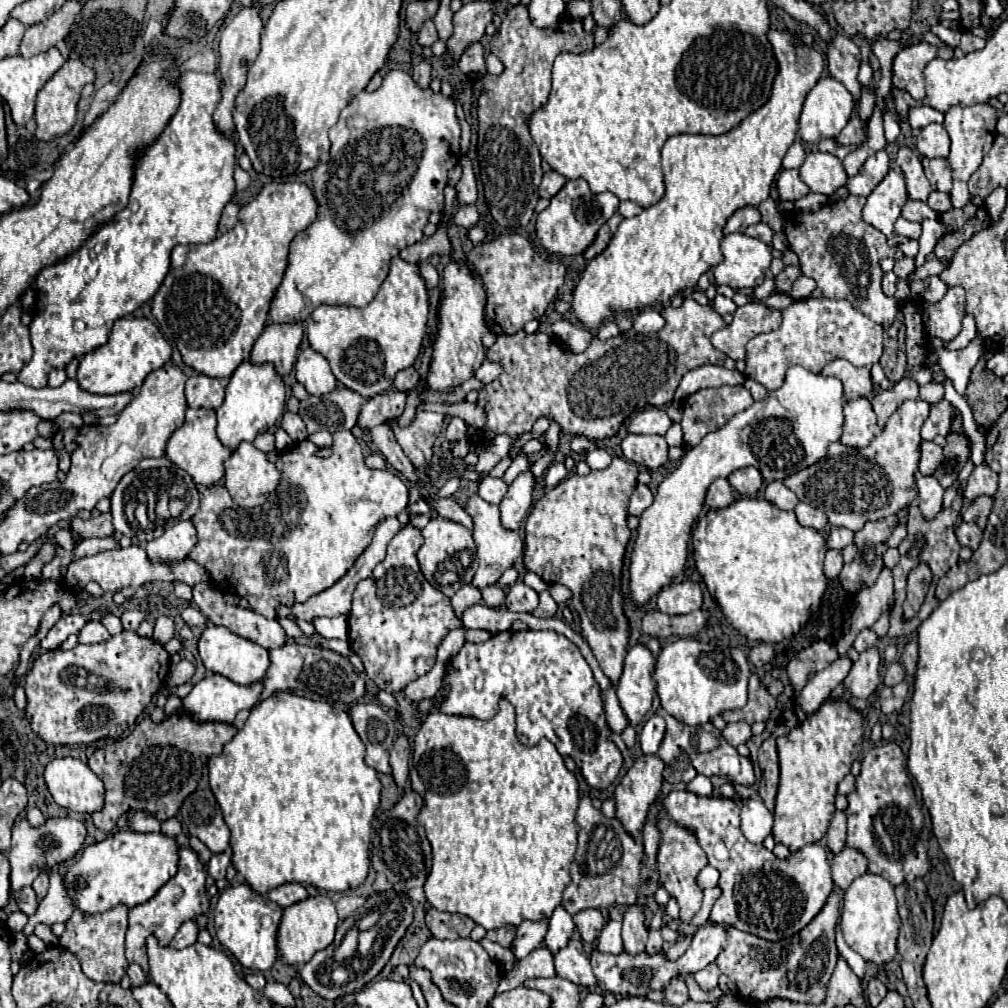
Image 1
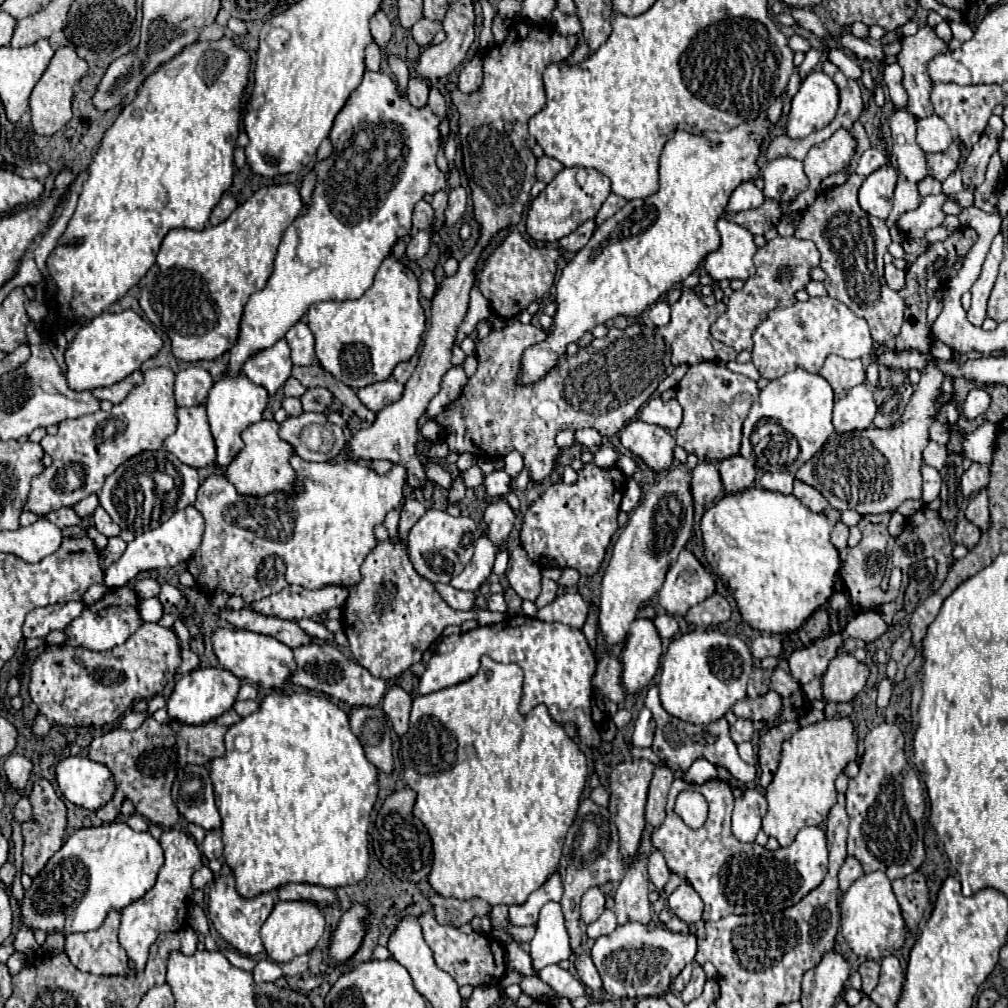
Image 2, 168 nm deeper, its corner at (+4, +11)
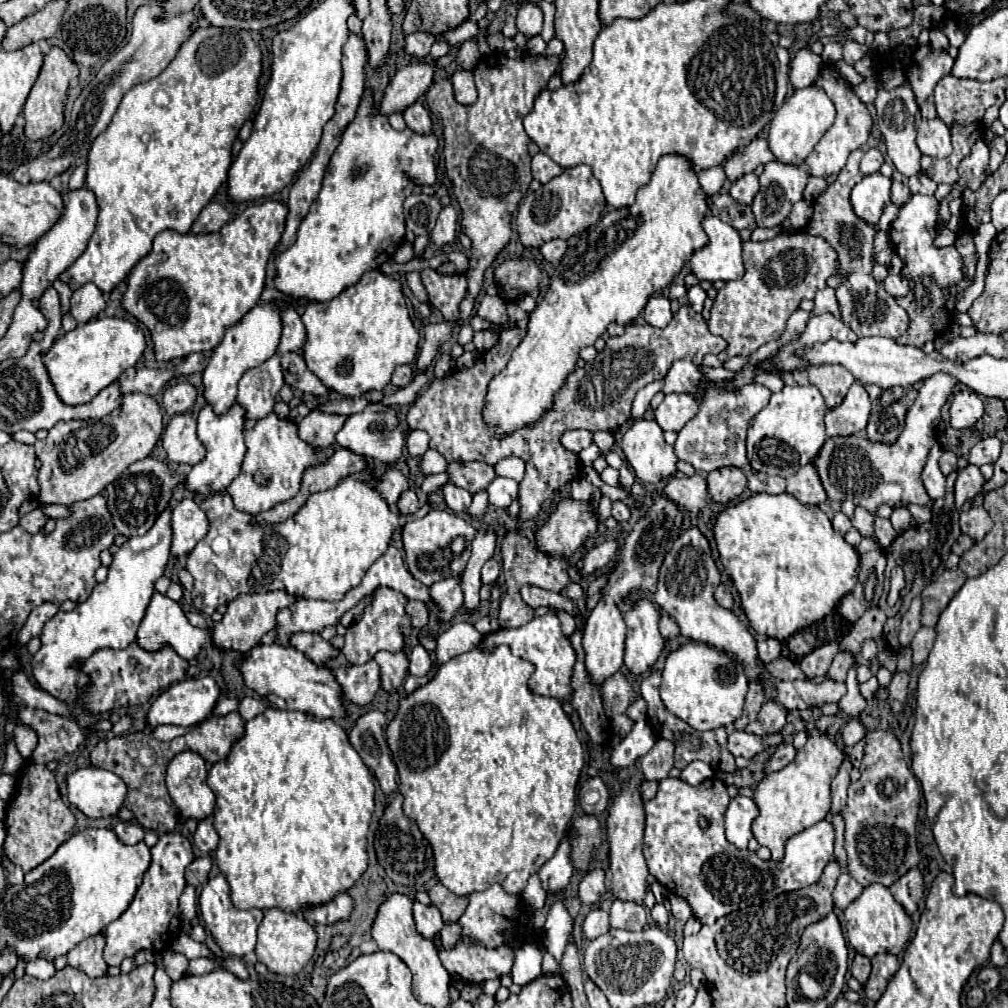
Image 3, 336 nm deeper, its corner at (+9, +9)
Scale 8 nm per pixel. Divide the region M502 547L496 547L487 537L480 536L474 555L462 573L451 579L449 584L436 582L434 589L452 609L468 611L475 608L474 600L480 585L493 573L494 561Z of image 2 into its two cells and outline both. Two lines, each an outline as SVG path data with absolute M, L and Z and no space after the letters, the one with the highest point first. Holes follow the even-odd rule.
M480 536L476 545L474 555L462 573L456 575L450 581L451 587L463 592L477 593L491 573L493 573L494 561L497 553L502 547L496 547L487 537Z
M440 582L434 583L433 586L442 597L442 600L452 609L468 611L475 608L475 592L463 592L459 589L454 589L450 584Z

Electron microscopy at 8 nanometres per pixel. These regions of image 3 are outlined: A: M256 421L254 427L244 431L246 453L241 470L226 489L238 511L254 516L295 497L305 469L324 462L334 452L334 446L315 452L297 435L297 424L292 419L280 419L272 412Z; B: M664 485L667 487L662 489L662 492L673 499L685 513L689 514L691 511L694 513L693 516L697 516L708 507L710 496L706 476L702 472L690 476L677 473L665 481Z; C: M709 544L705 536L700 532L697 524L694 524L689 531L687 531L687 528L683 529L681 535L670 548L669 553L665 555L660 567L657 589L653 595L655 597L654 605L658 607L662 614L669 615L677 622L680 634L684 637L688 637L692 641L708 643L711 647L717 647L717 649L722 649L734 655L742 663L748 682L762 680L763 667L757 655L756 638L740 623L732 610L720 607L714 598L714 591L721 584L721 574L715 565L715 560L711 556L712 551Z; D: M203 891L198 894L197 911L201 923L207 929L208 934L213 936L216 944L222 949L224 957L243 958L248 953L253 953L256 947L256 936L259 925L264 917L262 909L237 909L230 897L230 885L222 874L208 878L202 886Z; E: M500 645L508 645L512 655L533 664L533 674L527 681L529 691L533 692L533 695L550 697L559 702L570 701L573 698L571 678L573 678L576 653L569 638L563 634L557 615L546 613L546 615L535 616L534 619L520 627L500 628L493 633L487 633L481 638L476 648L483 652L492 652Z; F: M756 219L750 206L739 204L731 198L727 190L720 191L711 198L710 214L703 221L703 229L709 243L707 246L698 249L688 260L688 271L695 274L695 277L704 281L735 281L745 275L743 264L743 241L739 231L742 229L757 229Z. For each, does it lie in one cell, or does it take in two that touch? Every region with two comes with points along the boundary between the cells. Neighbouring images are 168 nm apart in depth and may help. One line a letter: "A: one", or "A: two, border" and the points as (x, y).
A: one
B: one
C: one
D: one
E: one
F: two, border (710, 214), (717, 216), (738, 231)

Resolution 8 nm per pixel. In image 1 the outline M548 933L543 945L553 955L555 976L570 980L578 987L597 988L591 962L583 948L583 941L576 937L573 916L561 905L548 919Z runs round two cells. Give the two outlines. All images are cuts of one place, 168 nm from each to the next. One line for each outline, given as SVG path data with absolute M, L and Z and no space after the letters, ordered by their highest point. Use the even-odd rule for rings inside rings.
M562 905L554 910L548 921L548 933L544 937L543 945L554 955L559 948L571 940L571 937L575 936L576 929L573 916L568 914Z
M573 936L566 945L555 952L555 976L570 980L580 988L583 986L596 989L597 981L592 971L590 956L586 955L582 943L580 938Z

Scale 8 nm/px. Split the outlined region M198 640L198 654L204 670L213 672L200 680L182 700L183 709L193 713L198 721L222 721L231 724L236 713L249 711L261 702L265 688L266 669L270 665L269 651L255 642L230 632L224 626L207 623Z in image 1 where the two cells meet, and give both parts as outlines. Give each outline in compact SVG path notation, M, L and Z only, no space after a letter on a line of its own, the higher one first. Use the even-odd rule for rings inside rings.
M209 622L199 637L197 653L206 672L211 670L241 685L253 684L257 680L265 679L266 669L270 665L269 651L266 648L230 632L224 626Z
M214 673L213 676L208 676L193 686L192 691L183 698L182 707L193 713L198 721L222 721L231 724L236 713L241 710L249 711L261 702L264 682L265 679L257 680L253 684L241 685L232 682L226 676Z

